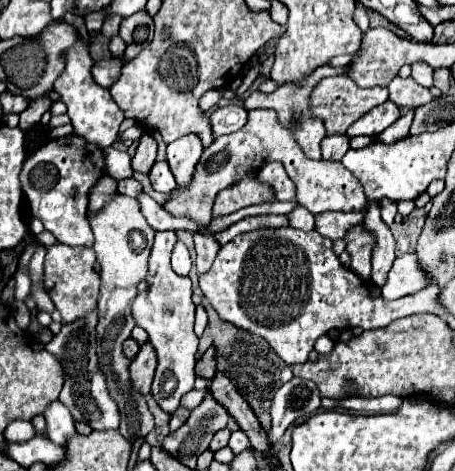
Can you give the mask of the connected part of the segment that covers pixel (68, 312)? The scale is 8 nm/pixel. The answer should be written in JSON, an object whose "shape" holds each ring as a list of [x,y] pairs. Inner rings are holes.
{"shape":[[[53,244],[45,256],[45,286],[55,308],[62,316],[62,324],[85,318],[97,306],[100,296],[100,275],[95,271],[95,252],[85,246]],[[63,290],[63,292],[59,292]]]}

